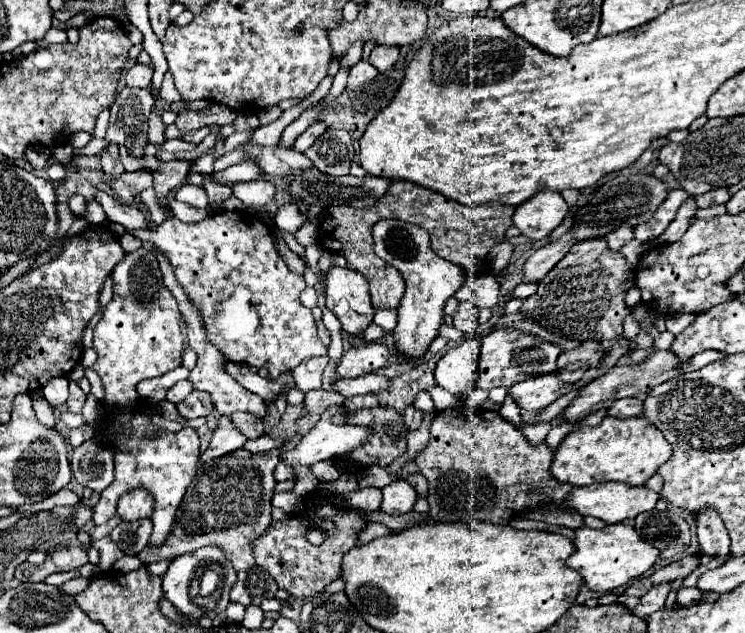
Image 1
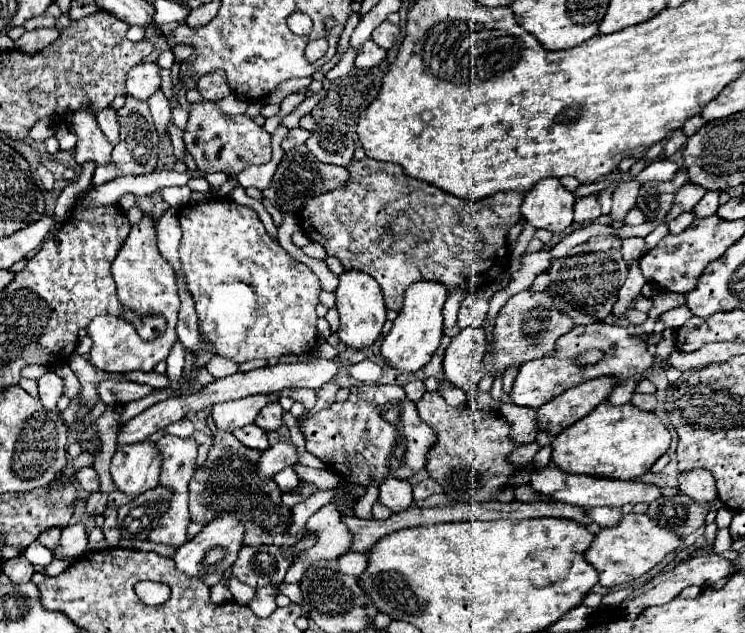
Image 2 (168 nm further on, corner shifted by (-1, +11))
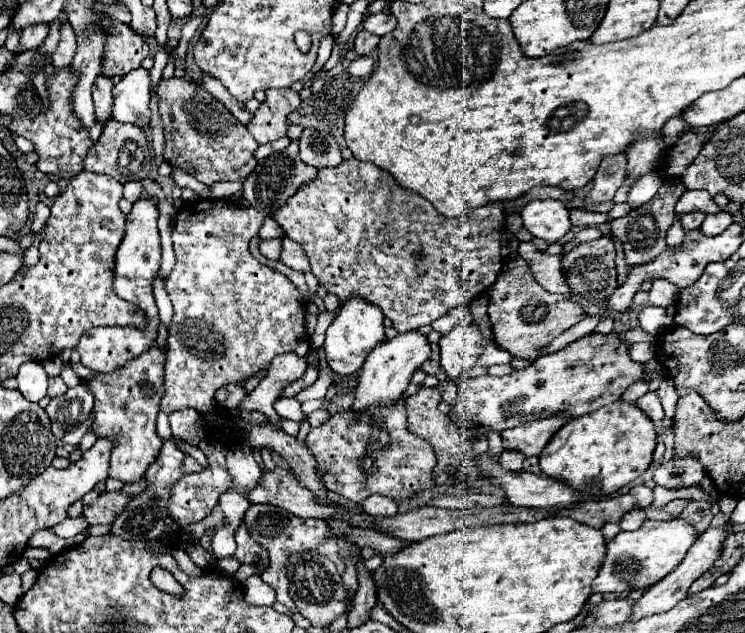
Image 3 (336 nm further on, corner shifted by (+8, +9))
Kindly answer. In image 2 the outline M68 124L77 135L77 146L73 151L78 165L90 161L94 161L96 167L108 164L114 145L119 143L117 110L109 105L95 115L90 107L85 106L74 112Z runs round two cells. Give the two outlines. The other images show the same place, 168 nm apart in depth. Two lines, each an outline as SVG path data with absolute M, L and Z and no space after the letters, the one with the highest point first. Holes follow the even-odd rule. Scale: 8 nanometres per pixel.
M109 105L108 108L103 108L96 114L99 127L102 128L103 134L108 138L111 144L119 143L120 125L117 121L117 110Z
M85 106L75 111L72 121L68 124L77 135L77 146L73 151L78 165L90 161L94 161L96 167L108 164L114 144L111 144L103 134L96 115L90 110L90 107Z

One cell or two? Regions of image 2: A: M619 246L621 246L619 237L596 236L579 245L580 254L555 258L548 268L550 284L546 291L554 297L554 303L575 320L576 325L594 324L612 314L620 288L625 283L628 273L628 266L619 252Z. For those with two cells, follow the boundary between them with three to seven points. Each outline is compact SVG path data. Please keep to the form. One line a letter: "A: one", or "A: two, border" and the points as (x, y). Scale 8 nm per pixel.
A: one

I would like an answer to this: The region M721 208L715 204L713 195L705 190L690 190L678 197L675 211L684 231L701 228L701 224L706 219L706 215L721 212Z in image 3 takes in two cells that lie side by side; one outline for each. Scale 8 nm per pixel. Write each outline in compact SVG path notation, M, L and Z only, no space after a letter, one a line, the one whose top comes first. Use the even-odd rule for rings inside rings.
M686 189L685 192L678 197L678 202L675 205L677 217L681 214L690 212L702 211L706 215L721 212L721 208L715 204L713 195L706 193L705 190L690 190Z
M702 211L690 212L681 214L679 220L683 226L684 231L690 231L701 228L701 224L706 219L706 214Z

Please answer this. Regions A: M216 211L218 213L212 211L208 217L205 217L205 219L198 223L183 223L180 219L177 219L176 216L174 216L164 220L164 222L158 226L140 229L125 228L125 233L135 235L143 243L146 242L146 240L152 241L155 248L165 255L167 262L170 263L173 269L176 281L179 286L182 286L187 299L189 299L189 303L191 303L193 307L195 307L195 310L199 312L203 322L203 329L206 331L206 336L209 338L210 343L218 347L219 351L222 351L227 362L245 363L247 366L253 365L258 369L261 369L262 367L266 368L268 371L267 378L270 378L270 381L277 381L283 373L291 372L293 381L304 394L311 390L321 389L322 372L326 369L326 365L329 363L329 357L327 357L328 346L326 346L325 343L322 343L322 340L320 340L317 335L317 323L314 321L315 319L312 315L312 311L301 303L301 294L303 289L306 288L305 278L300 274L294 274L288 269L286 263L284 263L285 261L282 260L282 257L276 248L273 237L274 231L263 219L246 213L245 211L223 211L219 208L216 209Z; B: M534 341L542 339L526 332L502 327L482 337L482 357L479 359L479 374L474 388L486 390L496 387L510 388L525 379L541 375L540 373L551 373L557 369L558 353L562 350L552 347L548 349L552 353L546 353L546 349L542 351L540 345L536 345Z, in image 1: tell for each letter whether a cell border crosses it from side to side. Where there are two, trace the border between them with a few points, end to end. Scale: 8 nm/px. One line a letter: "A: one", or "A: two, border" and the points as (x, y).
A: two, border (326, 356), (314, 355), (307, 357), (290, 371)
B: one

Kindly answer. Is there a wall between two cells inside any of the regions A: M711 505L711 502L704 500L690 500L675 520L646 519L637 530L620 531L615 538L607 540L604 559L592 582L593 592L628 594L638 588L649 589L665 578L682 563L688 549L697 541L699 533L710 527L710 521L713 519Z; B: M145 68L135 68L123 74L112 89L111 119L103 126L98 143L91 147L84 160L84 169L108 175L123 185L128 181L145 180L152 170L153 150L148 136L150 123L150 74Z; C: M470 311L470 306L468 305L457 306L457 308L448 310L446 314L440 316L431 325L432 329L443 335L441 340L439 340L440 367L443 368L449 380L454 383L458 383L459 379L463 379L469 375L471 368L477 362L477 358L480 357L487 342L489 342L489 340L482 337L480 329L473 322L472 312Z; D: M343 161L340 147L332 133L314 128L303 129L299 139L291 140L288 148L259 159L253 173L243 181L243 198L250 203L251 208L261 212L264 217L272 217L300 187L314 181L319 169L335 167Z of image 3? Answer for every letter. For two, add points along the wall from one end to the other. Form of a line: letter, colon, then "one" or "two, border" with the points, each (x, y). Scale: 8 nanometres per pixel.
A: two, border (677, 519), (683, 519), (698, 533)
B: two, border (111, 119), (129, 122), (146, 130)
C: two, border (473, 322), (458, 323), (443, 335)
D: two, border (299, 139), (299, 157), (318, 169)

